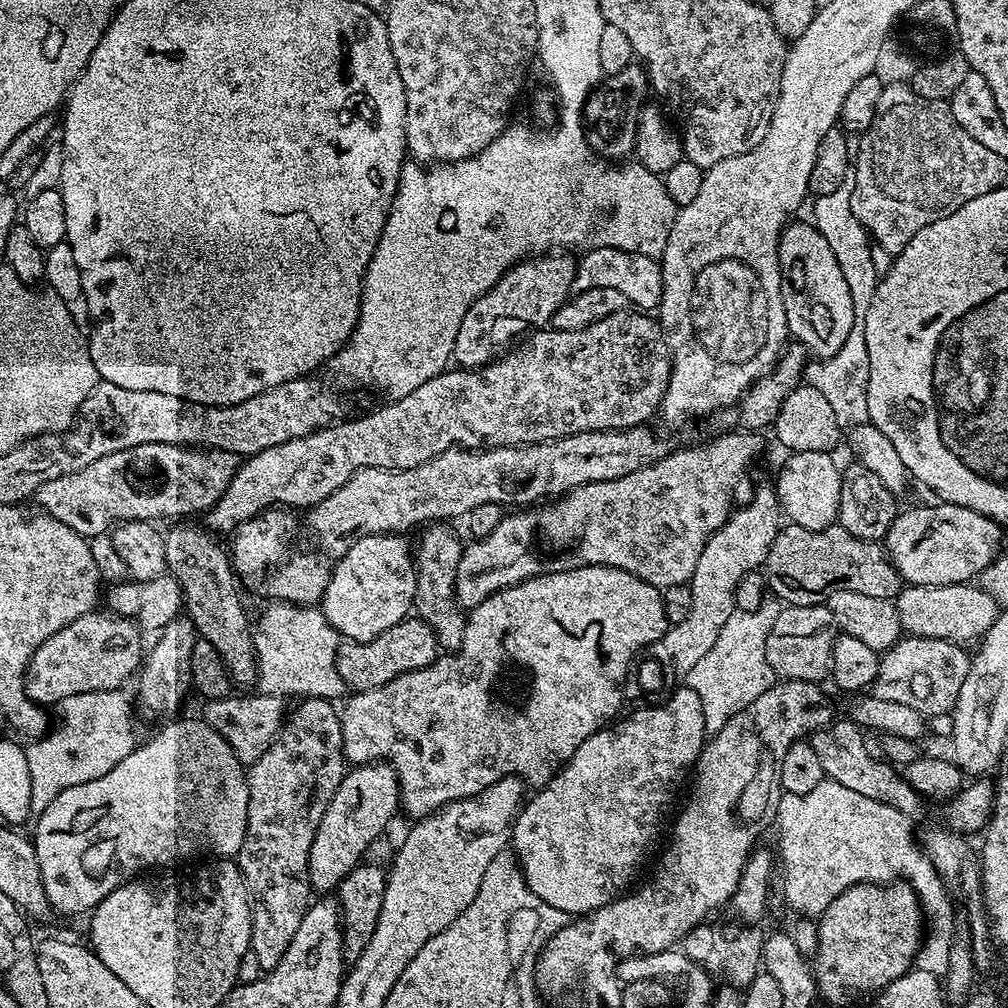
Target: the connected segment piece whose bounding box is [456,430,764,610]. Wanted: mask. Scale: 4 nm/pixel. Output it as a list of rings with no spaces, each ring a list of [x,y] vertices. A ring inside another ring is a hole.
[[[756,430],[739,431],[718,437],[712,445],[677,447],[666,458],[648,468],[639,468],[634,474],[626,474],[617,480],[583,484],[543,506],[528,506],[513,511],[516,512],[513,516],[512,513],[506,514],[490,534],[473,539],[473,544],[463,549],[457,572],[458,604],[464,610],[471,610],[490,594],[523,580],[544,576],[548,572],[590,566],[626,570],[661,590],[689,583],[708,539],[732,515],[734,505],[747,504],[754,491],[754,480],[744,475],[764,448],[764,440],[760,437],[763,435]]]

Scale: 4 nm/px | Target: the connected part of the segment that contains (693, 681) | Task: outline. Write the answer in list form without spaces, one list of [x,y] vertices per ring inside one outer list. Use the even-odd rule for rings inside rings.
[[[774,598],[765,599],[754,612],[736,608],[709,653],[684,678],[685,685],[694,690],[697,705],[703,710],[704,731],[707,735],[716,735],[730,718],[775,684],[775,672],[766,660],[766,639],[780,610],[781,605]]]

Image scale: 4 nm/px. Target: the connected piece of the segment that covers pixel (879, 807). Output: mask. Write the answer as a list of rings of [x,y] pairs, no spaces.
[[[827,778],[822,782],[818,782],[818,786],[814,786],[814,790],[810,790],[810,794],[788,796],[781,799],[780,808],[776,811],[775,827],[777,829],[780,828],[780,856],[778,852],[778,864],[779,867],[780,864],[784,867],[784,900],[794,911],[801,912],[804,916],[818,918],[826,910],[826,906],[830,906],[830,902],[834,902],[834,898],[838,898],[838,894],[842,894],[848,888],[853,888],[856,884],[891,884],[899,880],[907,882],[916,891],[916,897],[920,900],[920,906],[924,910],[924,915],[930,921],[926,928],[926,939],[920,945],[918,966],[930,974],[943,978],[947,974],[948,965],[950,965],[950,948],[954,941],[954,934],[952,934],[952,904],[948,901],[948,893],[950,892],[945,882],[936,873],[935,866],[925,857],[918,840],[912,837],[912,824],[913,821],[909,817],[903,816],[898,810],[894,810],[894,806],[886,806],[882,802],[874,802],[862,794],[854,794],[854,790],[846,790],[846,786],[842,786],[838,782]]]

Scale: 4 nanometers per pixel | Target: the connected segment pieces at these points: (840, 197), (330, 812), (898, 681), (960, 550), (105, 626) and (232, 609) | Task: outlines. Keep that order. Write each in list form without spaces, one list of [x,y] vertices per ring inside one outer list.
[[[849,174],[842,178],[842,186],[834,190],[834,194],[815,197],[811,201],[811,223],[815,224],[818,234],[826,238],[830,250],[834,250],[834,258],[838,258],[838,266],[842,266],[842,278],[846,278],[846,286],[850,286],[850,302],[854,302],[854,326],[850,335],[838,350],[838,354],[827,357],[824,364],[816,372],[814,383],[822,394],[832,396],[832,376],[840,379],[836,402],[833,403],[835,417],[841,427],[852,428],[864,424],[868,419],[868,388],[870,378],[870,354],[866,354],[866,334],[864,333],[864,315],[870,310],[870,302],[876,293],[878,283],[878,271],[876,272],[876,260],[872,257],[874,244],[867,230],[860,225],[858,218],[854,218],[854,210],[850,206],[850,198],[854,194],[855,175]]]
[[[377,762],[362,764],[345,771],[342,782],[330,798],[330,806],[326,806],[326,814],[322,814],[322,822],[318,822],[318,834],[314,834],[314,846],[310,846],[310,862],[308,877],[312,883],[313,893],[332,894],[339,889],[340,884],[365,859],[364,851],[384,832],[384,827],[401,811],[400,783],[396,771],[391,764]]]
[[[905,635],[897,640],[893,648],[889,648],[881,655],[878,674],[870,689],[871,695],[882,698],[886,702],[902,702],[902,706],[910,706],[910,710],[918,710],[918,714],[925,718],[947,717],[958,702],[962,682],[966,682],[966,670],[970,670],[972,656],[966,649],[967,647],[955,644],[952,640]]]
[[[932,502],[925,508],[897,511],[882,547],[892,559],[901,581],[911,586],[967,584],[979,577],[1000,555],[1001,525],[966,506]]]
[[[100,611],[74,618],[70,626],[62,626],[62,630],[50,634],[50,638],[34,650],[24,671],[24,689],[35,704],[56,706],[74,694],[123,689],[124,683],[137,675],[142,663],[141,629],[133,619]]]
[[[180,522],[177,528],[167,529],[164,532],[164,563],[167,571],[181,584],[184,595],[183,611],[196,629],[196,635],[201,640],[210,642],[214,650],[224,663],[224,669],[228,671],[228,679],[233,685],[257,683],[257,664],[255,654],[255,642],[253,640],[253,625],[248,624],[248,616],[240,605],[240,596],[236,593],[238,589],[238,577],[232,570],[232,562],[227,551],[224,552],[215,544],[213,533],[203,527],[195,528],[192,522]]]

